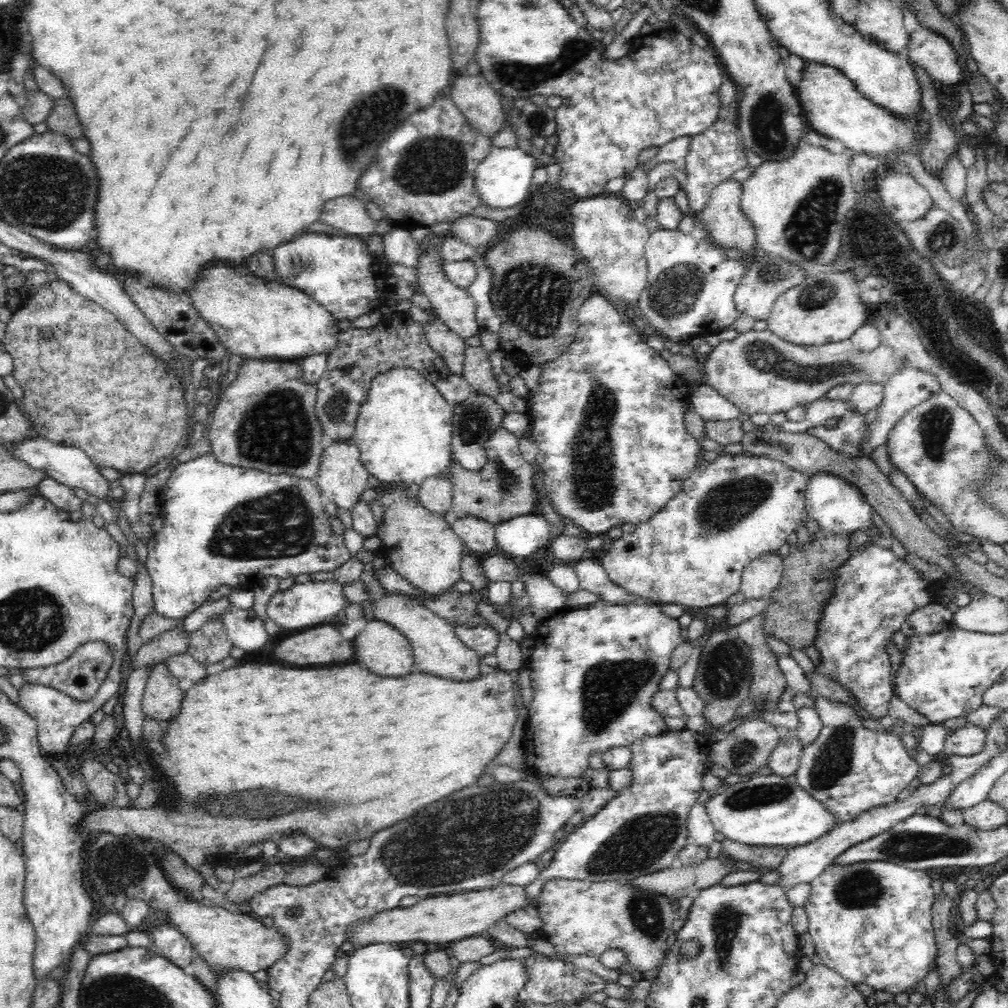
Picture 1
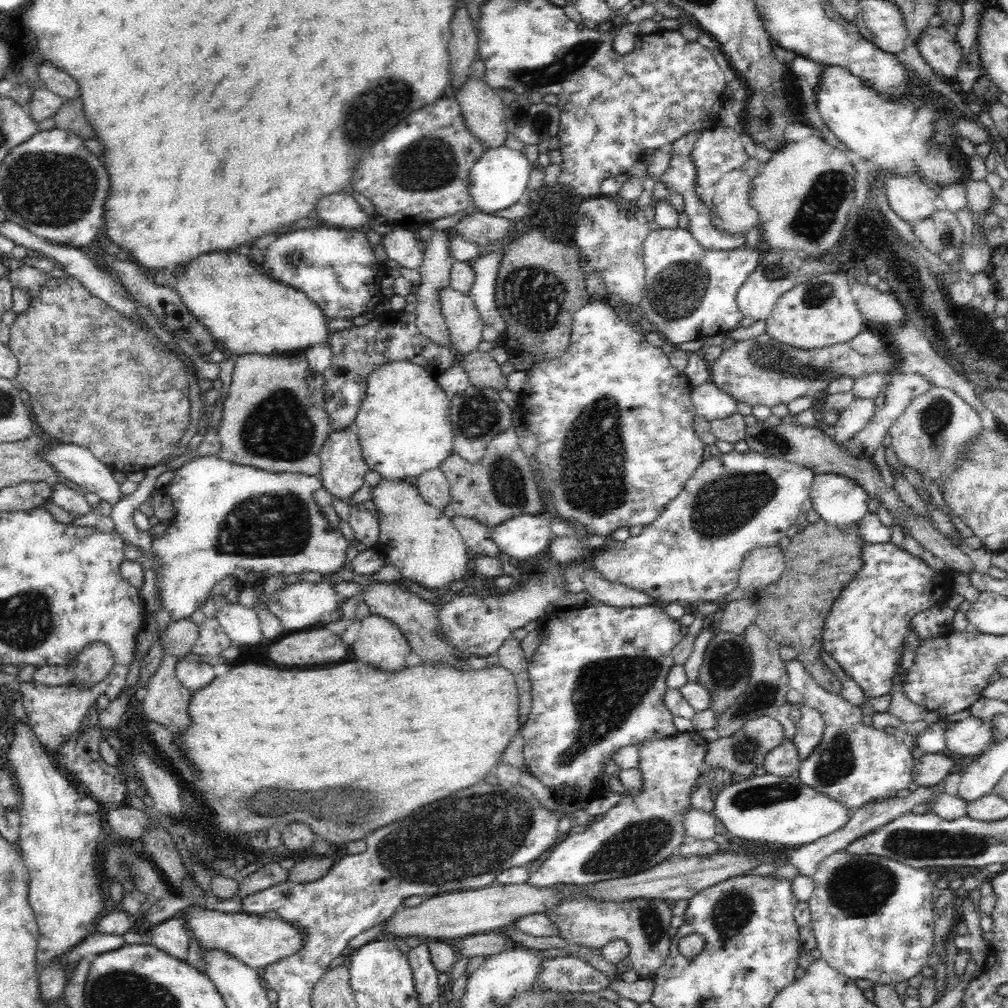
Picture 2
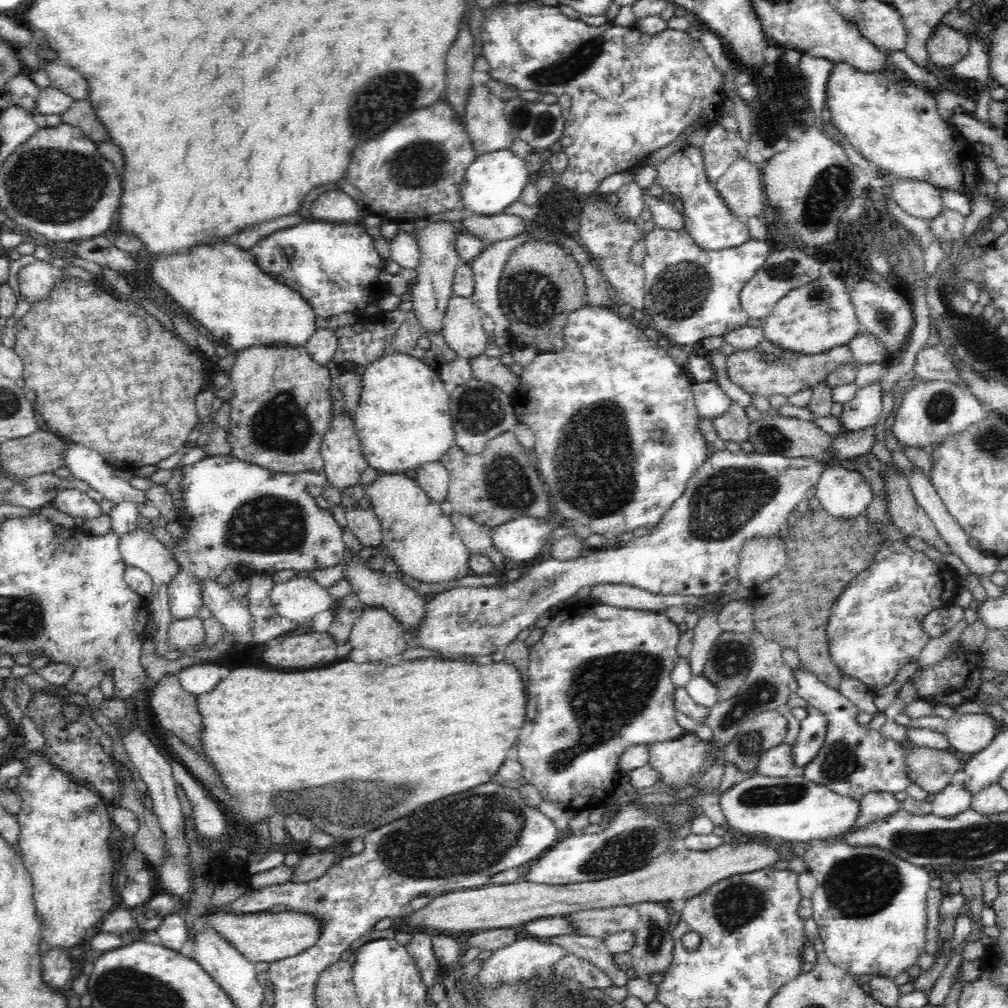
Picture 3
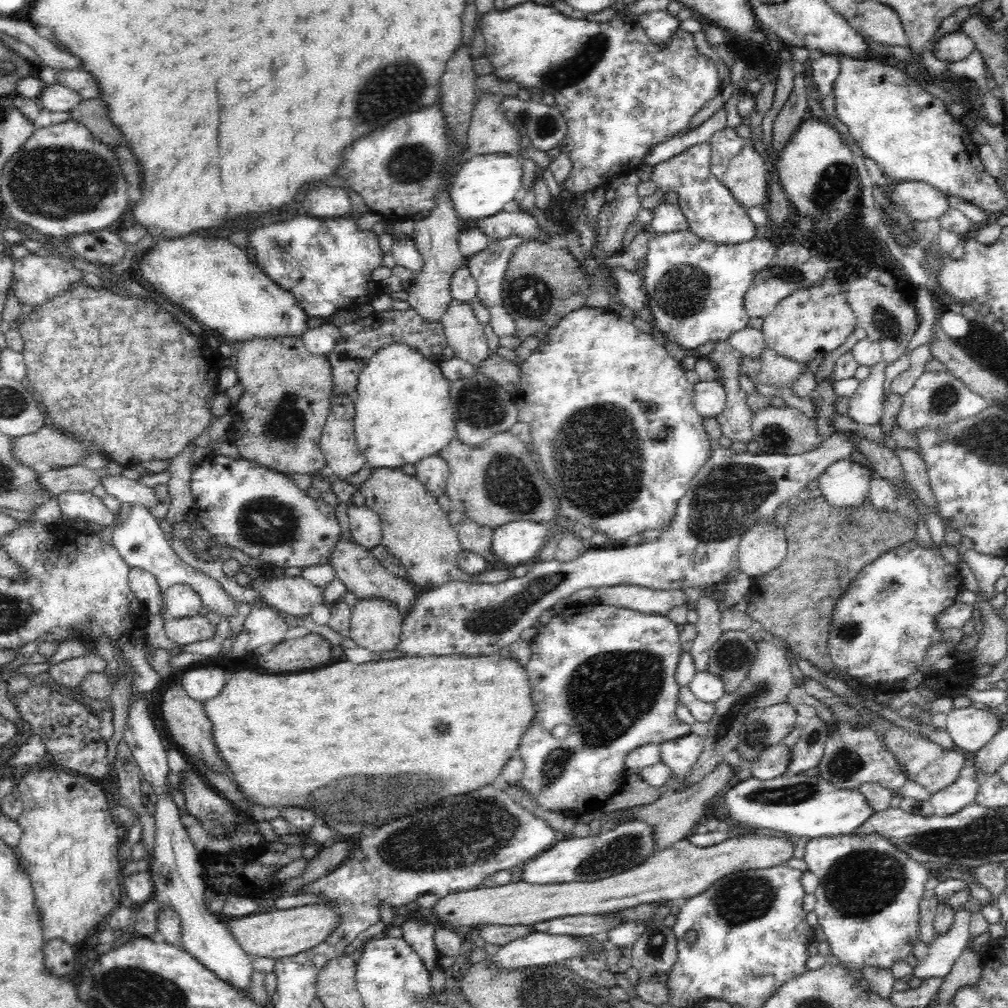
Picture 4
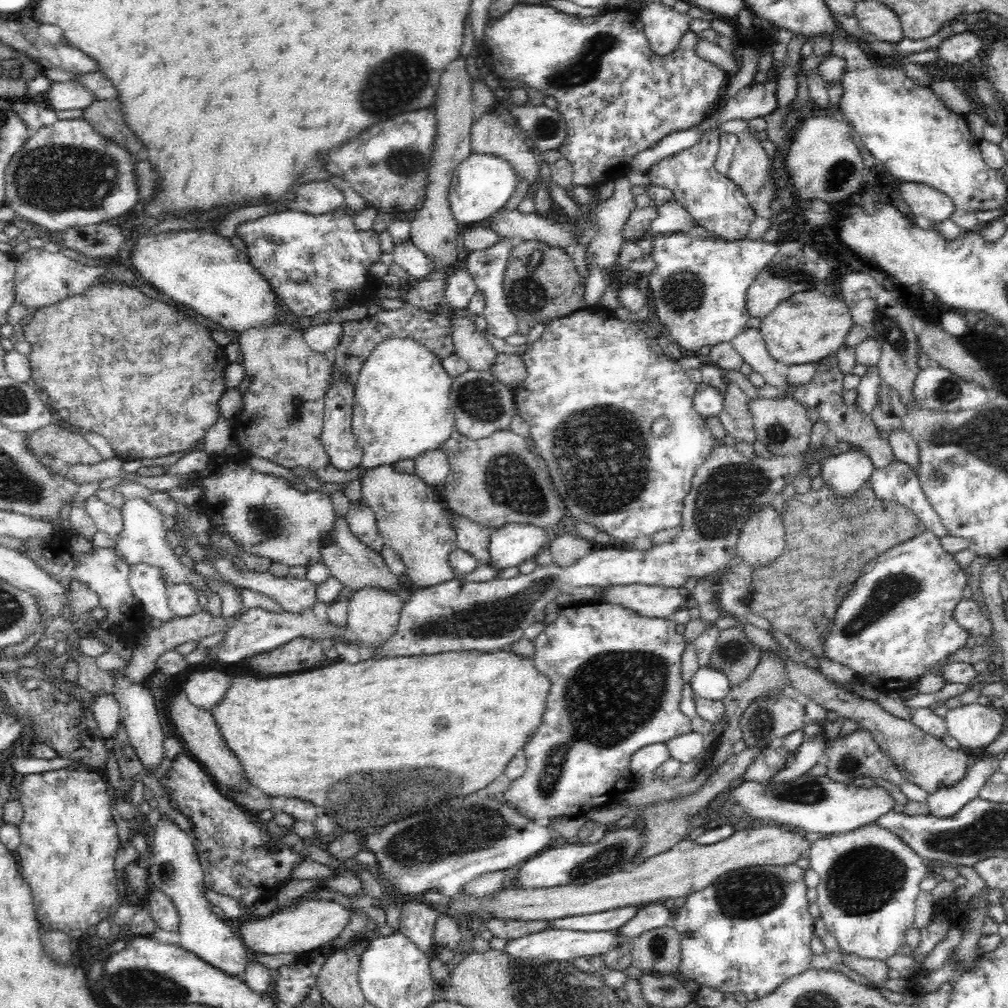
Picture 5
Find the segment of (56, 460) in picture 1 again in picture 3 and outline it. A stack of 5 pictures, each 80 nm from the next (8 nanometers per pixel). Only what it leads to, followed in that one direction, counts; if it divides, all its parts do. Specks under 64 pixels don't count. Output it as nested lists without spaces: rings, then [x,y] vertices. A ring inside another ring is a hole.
[[[71,444],[65,460],[64,465],[70,470],[71,476],[88,483],[90,489],[98,491],[103,498],[114,504],[130,501],[138,503],[141,507],[148,500],[148,492],[136,490],[130,482],[117,478],[112,473],[114,468],[112,463],[106,462],[98,452],[88,446]]]

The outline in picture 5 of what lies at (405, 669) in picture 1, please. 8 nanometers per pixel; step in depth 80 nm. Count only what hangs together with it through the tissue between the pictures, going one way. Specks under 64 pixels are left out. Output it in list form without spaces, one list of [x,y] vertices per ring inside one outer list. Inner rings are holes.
[[[364,586],[355,589],[347,607],[347,626],[352,639],[368,646],[382,643],[384,639],[394,634],[404,603],[405,600],[397,591],[384,587]]]

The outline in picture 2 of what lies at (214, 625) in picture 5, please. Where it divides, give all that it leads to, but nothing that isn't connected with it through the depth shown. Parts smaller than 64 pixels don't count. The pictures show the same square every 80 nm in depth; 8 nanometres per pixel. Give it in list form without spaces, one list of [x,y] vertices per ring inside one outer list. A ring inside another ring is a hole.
[[[190,617],[170,622],[161,636],[161,644],[165,648],[164,656],[170,654],[183,658],[185,654],[191,652],[198,635],[199,627]]]

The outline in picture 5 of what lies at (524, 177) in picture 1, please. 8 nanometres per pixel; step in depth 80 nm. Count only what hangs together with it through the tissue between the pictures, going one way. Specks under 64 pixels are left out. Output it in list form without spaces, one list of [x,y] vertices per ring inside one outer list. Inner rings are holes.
[[[471,153],[455,167],[447,187],[447,202],[451,216],[460,224],[469,226],[492,217],[510,200],[518,184],[514,167],[508,161],[491,154]]]

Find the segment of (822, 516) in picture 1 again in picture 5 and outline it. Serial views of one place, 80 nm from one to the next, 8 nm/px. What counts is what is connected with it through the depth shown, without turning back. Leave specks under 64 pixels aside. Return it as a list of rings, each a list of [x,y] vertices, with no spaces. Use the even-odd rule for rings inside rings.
[[[852,448],[838,456],[830,456],[822,464],[820,475],[824,485],[830,484],[839,494],[852,494],[862,488],[873,474],[873,458],[863,448]]]

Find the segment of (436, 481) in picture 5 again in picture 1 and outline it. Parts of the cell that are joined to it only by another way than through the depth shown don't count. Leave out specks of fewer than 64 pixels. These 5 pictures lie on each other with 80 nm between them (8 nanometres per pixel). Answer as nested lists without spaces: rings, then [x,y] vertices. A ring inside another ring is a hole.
[[[436,474],[436,476],[428,476],[421,482],[418,498],[422,506],[444,516],[450,510],[453,490],[444,475]]]

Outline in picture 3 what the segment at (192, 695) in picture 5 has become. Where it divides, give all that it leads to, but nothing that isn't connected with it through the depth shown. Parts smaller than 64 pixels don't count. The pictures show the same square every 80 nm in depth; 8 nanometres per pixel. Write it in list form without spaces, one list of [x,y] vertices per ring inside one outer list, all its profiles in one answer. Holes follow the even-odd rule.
[[[200,662],[181,669],[178,675],[184,690],[197,697],[210,692],[229,672],[222,665]]]

